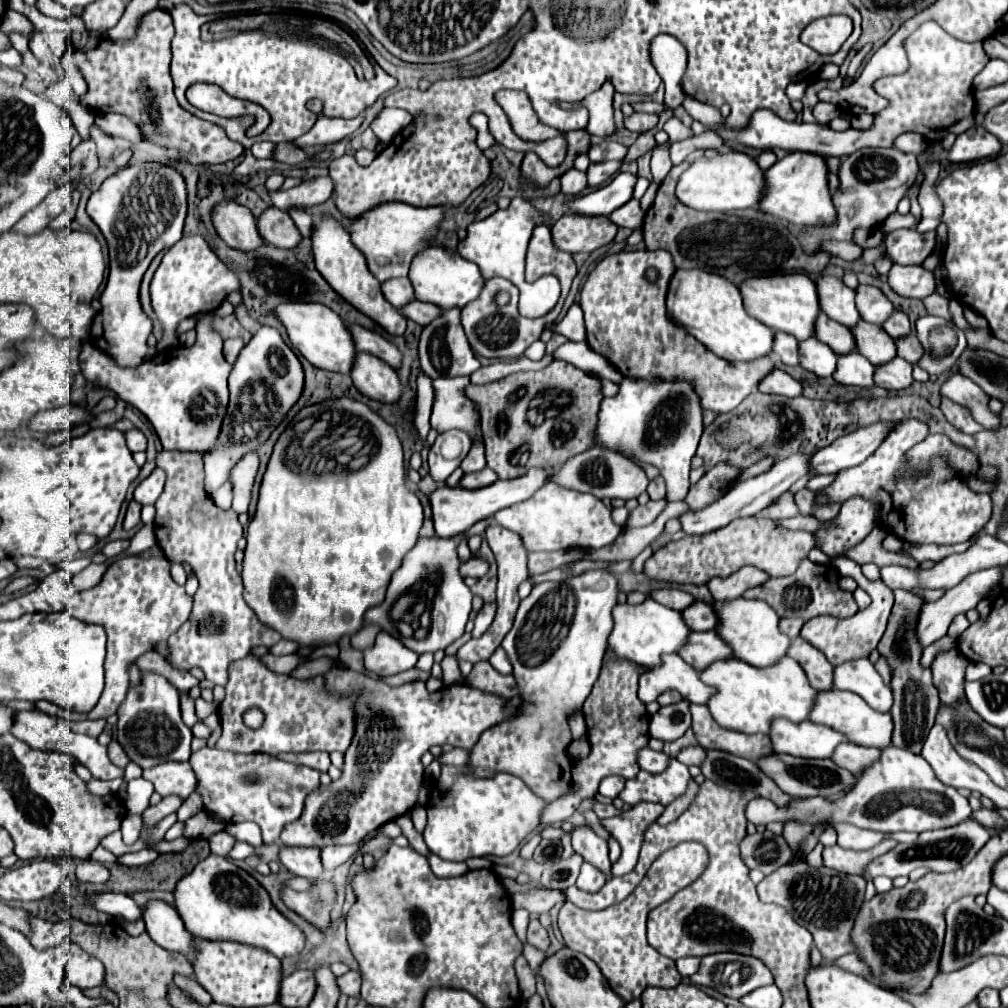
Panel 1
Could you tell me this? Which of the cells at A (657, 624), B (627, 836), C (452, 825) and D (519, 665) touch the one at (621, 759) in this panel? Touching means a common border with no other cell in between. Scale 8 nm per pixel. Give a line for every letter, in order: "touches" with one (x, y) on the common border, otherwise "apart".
A: touches (628, 660)
B: apart
C: touches (540, 815)
D: touches (593, 685)

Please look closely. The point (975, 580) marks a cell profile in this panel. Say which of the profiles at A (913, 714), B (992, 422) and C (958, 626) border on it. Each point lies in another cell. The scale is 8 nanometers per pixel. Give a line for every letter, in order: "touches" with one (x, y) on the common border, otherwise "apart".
A: touches (916, 627)
B: apart
C: touches (952, 619)

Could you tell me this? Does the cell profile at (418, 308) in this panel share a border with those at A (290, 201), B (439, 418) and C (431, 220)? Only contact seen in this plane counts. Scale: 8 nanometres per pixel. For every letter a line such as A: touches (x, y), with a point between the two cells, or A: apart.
A: apart
B: apart
C: apart

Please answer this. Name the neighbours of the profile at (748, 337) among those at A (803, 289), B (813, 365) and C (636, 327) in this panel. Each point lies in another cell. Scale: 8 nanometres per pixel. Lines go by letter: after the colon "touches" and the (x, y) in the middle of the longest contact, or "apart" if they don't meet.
A: touches (748, 313)
B: apart
C: touches (695, 336)

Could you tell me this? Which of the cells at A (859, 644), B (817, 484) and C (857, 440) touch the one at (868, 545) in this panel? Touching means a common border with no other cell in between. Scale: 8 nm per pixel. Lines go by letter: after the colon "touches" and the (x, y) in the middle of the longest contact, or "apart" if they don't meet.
A: touches (852, 559)
B: apart
C: apart

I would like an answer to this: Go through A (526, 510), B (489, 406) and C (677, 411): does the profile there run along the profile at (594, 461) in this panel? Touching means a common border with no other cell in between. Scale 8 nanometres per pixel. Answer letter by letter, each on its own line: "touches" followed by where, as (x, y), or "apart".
A: touches (575, 489)
B: touches (574, 455)
C: touches (613, 449)

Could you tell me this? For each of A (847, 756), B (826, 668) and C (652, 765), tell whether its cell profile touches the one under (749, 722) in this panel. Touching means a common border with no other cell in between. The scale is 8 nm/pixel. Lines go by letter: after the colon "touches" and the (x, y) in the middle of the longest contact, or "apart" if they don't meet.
A: apart
B: touches (803, 671)
C: apart

